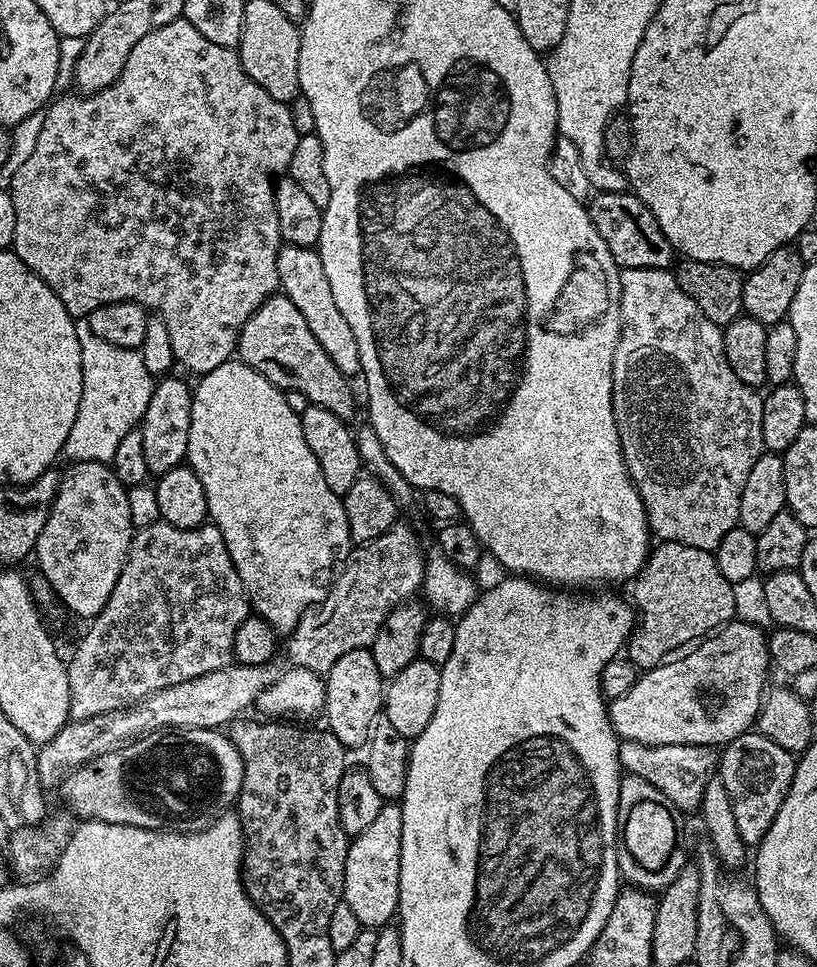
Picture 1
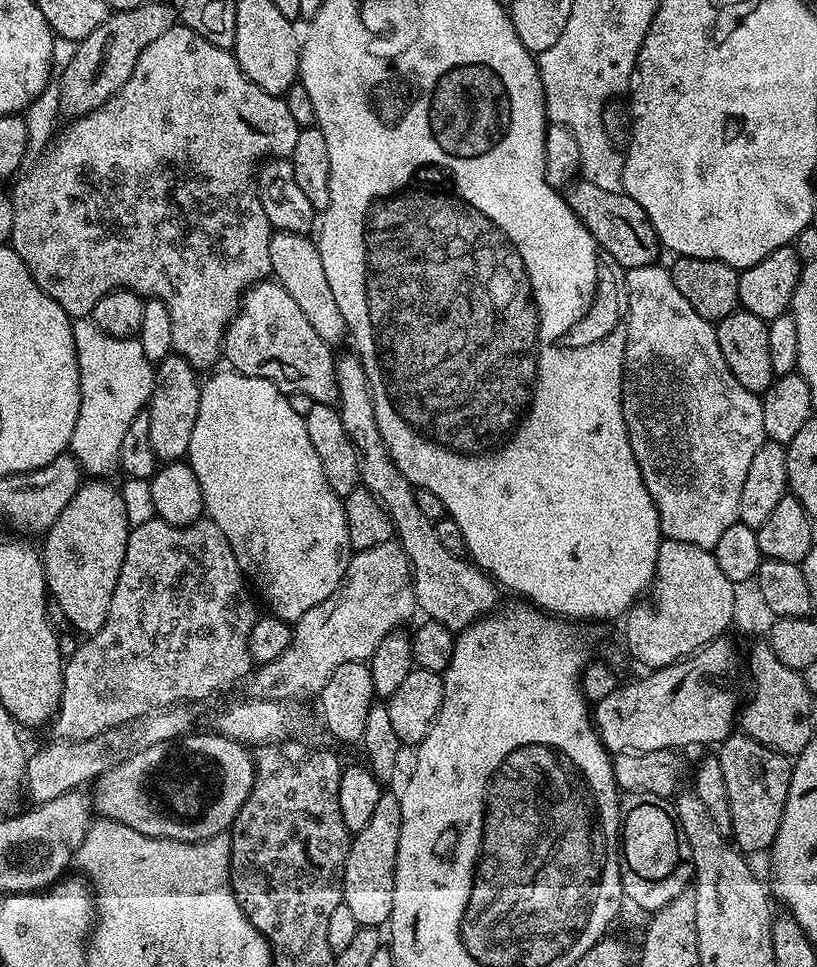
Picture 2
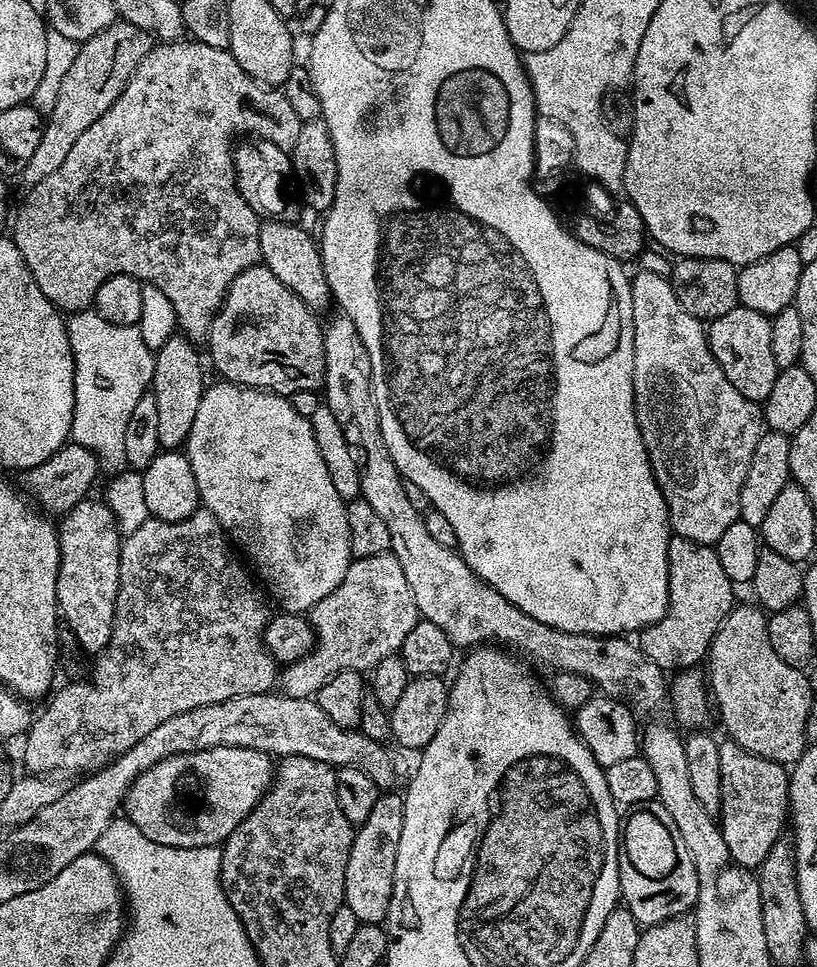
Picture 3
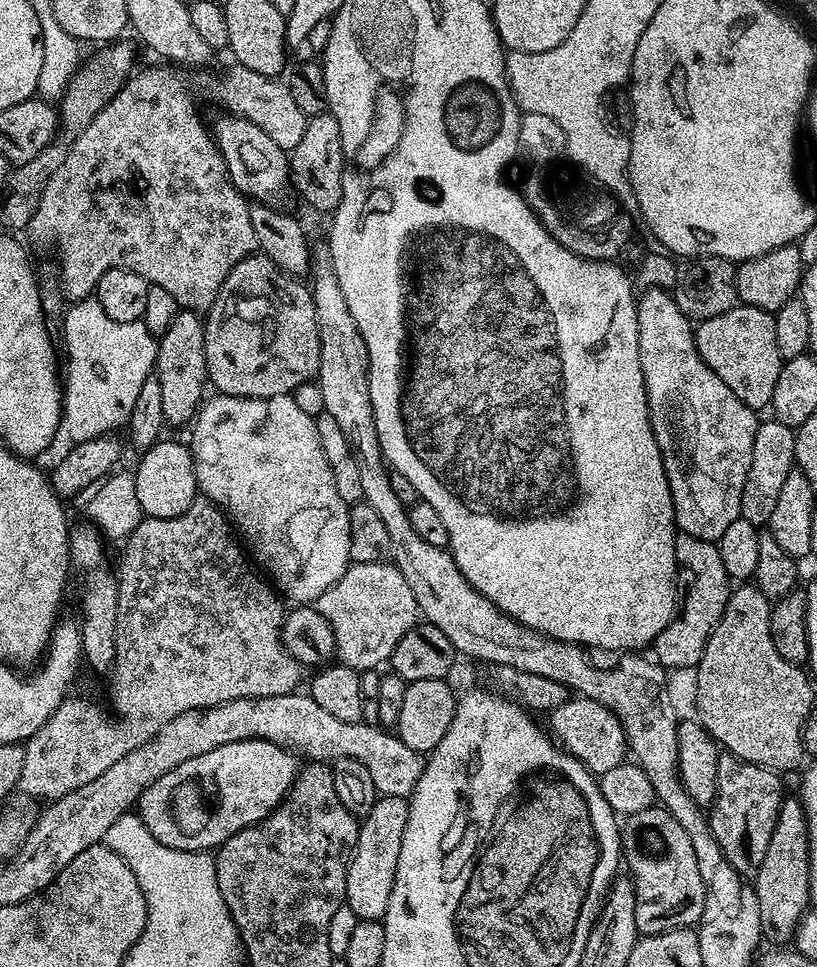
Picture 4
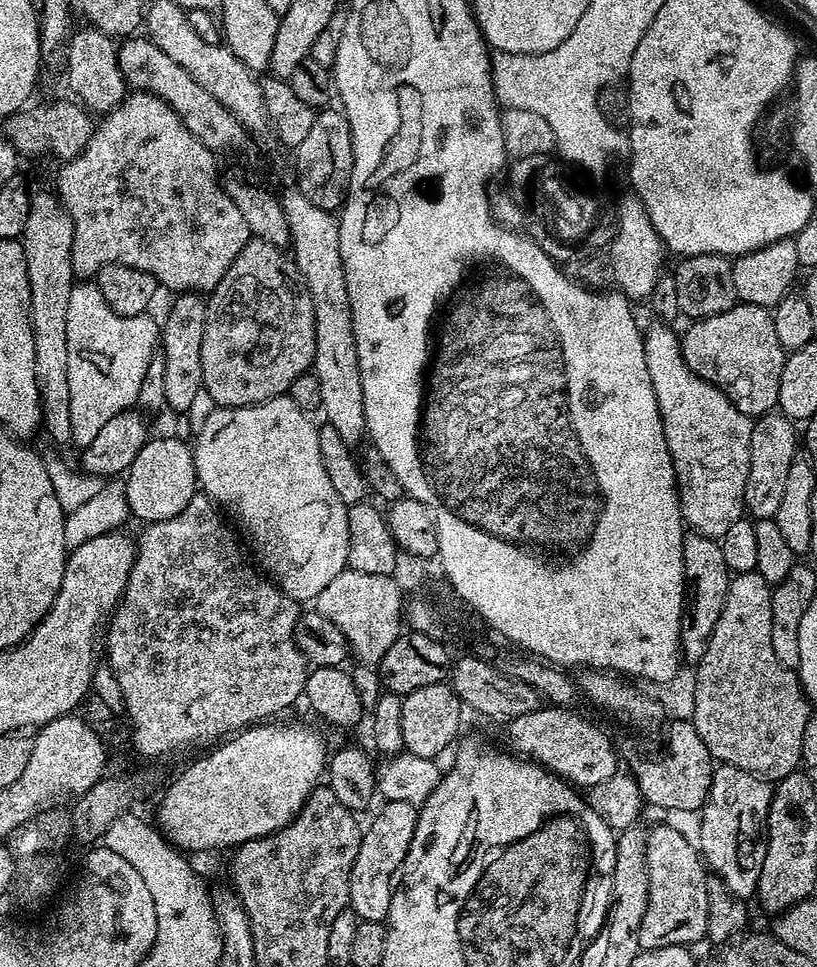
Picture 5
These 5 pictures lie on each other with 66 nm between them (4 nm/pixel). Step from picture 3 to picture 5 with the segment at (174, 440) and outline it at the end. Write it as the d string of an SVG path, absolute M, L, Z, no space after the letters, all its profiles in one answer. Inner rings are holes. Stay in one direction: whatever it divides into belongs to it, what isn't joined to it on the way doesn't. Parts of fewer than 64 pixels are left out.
M195 292L179 293L174 300L164 324L162 320L160 346L166 358L166 406L184 414L204 385L201 354L207 301L203 295Z

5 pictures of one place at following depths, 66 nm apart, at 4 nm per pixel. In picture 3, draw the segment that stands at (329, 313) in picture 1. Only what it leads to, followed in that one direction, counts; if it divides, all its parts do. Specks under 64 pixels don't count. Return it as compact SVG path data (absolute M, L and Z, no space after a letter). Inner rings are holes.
M264 220L260 225L260 259L263 267L269 268L302 302L310 311L323 314L328 307L333 307L334 301L330 282L326 278L324 263L320 257L320 245L317 237L312 236L304 228L299 228L299 223L287 220Z

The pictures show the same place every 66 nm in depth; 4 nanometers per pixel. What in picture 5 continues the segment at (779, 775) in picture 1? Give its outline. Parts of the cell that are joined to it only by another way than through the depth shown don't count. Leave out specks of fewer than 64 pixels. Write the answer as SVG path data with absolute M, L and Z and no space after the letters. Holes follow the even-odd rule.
M720 764L712 773L712 785L698 813L698 851L711 875L721 880L729 896L748 902L756 896L762 858L766 858L766 829L773 785L738 766Z

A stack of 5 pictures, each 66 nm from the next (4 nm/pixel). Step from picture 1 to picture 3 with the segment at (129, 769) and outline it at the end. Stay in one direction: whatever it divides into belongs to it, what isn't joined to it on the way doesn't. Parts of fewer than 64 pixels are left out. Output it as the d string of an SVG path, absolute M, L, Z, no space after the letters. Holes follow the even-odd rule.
M218 746L183 752L147 768L124 795L122 808L142 834L159 844L175 848L220 846L268 793L273 775L273 757L253 748Z

